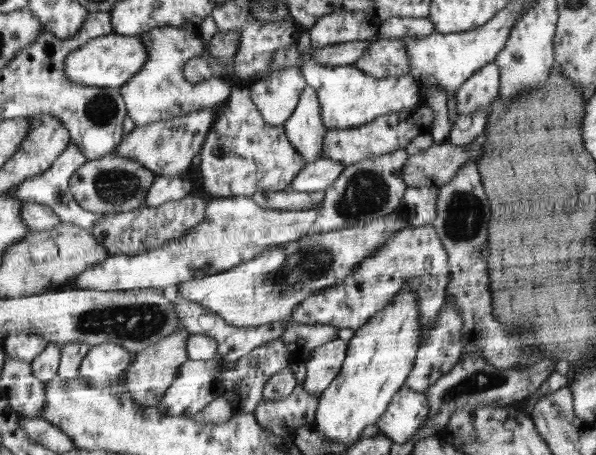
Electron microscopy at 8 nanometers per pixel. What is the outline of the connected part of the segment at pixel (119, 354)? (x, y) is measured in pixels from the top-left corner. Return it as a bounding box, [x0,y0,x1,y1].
[79,343,131,387]

